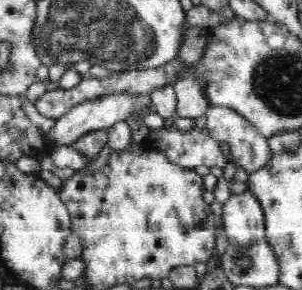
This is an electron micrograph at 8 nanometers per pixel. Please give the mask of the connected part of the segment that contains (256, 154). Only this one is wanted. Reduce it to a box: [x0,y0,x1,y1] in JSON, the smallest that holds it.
[206,106,272,175]

